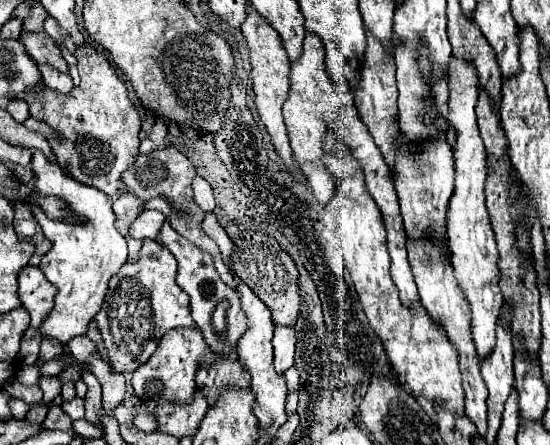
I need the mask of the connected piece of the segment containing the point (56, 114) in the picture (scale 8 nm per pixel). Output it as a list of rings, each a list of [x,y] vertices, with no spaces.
[[[84,45],[84,47],[76,47],[74,55],[78,59],[78,71],[80,71],[80,79],[82,79],[80,87],[74,87],[68,95],[60,95],[60,93],[48,89],[46,93],[40,93],[40,95],[28,95],[26,103],[30,105],[32,117],[46,121],[60,133],[60,139],[48,139],[58,163],[64,163],[64,155],[66,155],[68,169],[72,167],[74,177],[78,177],[82,183],[86,177],[88,185],[102,189],[110,197],[116,197],[122,189],[122,173],[134,165],[136,155],[138,155],[140,117],[128,99],[126,85],[120,81],[120,77],[116,75],[116,71],[110,67],[110,63],[106,61],[106,57],[100,51],[96,51],[92,45]]]

